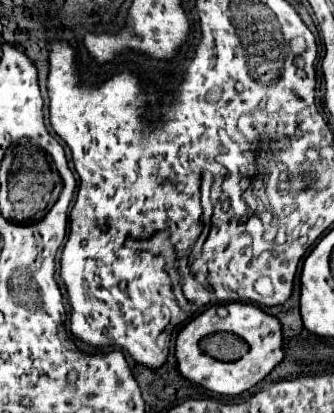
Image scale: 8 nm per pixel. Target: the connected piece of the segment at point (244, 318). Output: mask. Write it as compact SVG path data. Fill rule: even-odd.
M228 302L228 310L224 306L210 306L202 314L202 322L188 322L176 336L176 362L178 372L188 382L194 382L210 392L224 394L224 396L236 396L258 384L270 370L282 360L282 328L280 322L262 312L254 304L242 304L242 302ZM210 332L226 332L236 336L244 346L226 346L226 360L216 360L200 352L198 342L202 336Z

